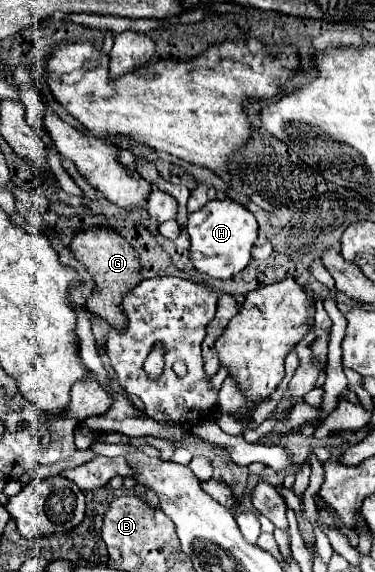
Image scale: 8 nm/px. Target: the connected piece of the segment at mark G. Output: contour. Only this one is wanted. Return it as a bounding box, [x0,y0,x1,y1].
[70,228,142,330]

